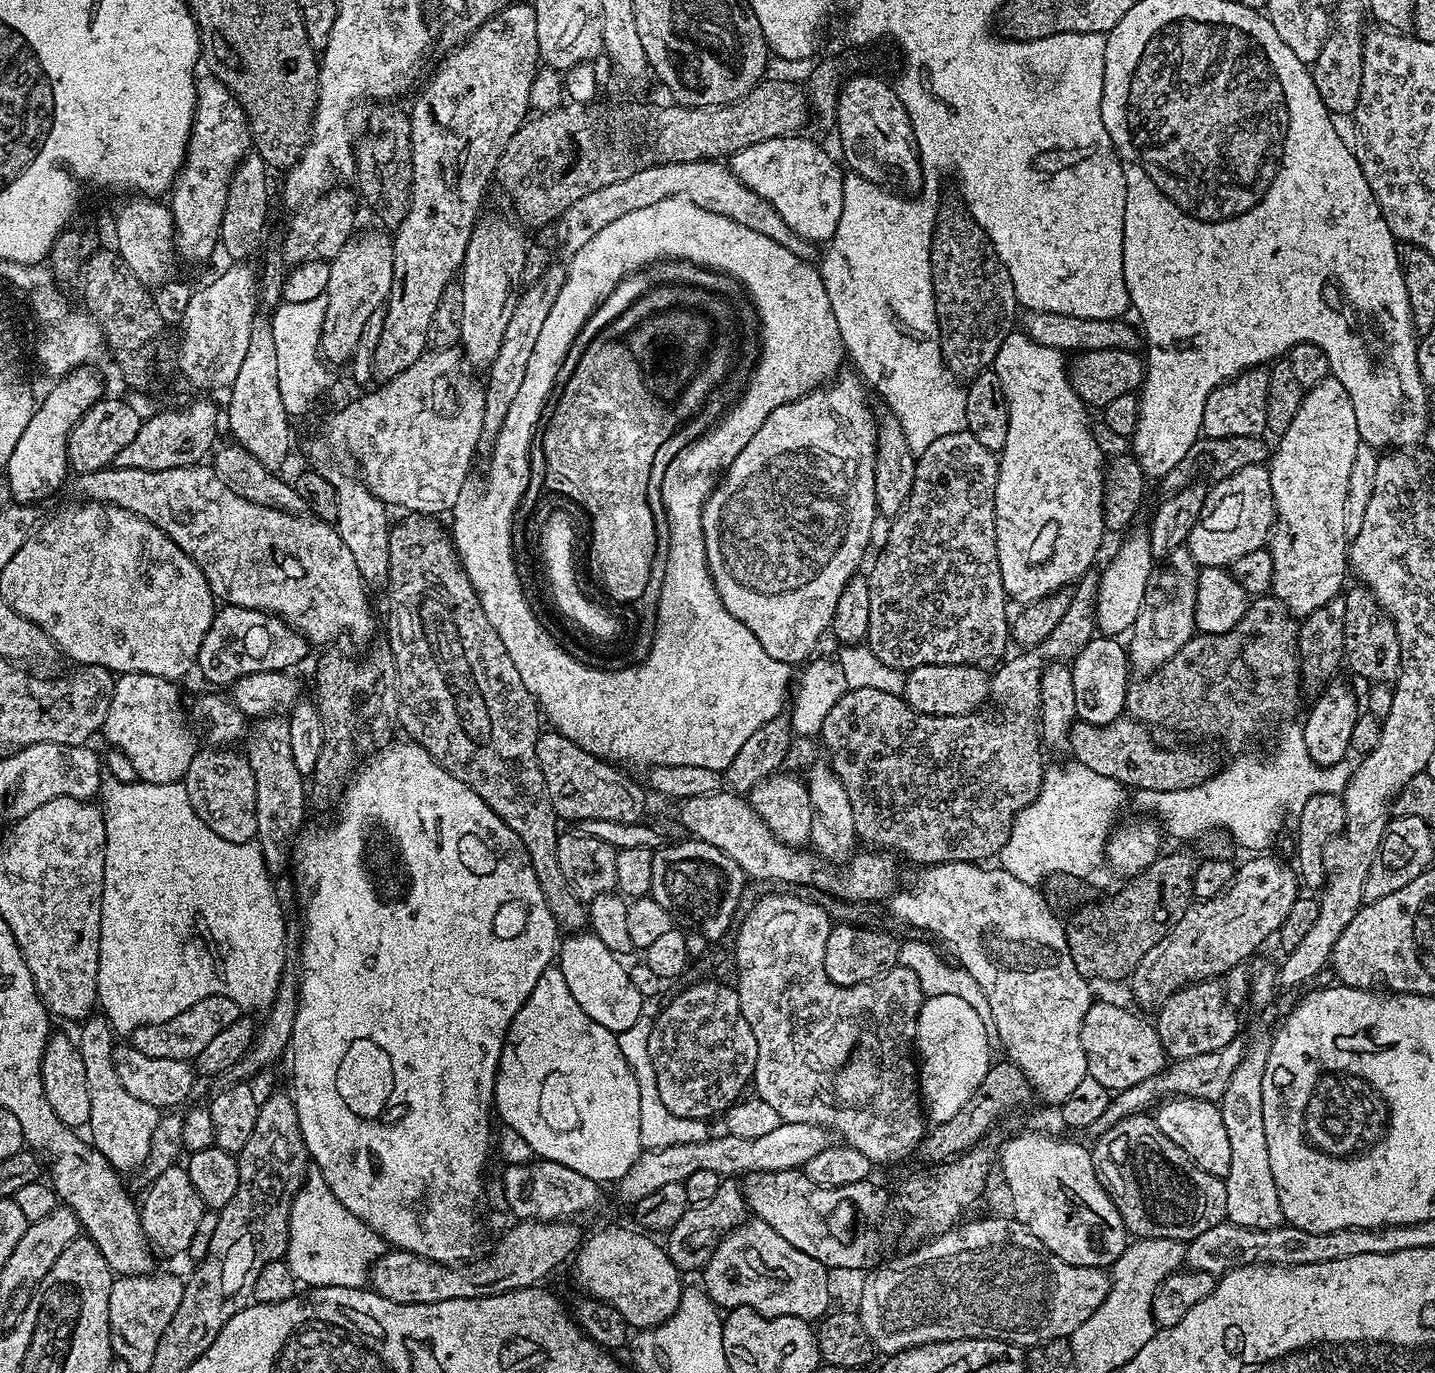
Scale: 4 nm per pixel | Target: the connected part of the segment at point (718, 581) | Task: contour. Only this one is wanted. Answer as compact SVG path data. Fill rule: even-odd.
M856 374L844 375L837 375L827 386L815 388L812 392L801 396L799 400L778 406L778 410L770 413L766 422L758 426L758 434L754 434L754 438L750 438L750 442L742 446L742 454L734 458L732 465L721 475L720 483L712 489L712 493L704 501L702 534L705 538L706 562L722 605L754 634L754 638L758 638L762 650L766 650L770 658L778 658L789 666L797 666L796 664L800 663L803 665L816 652L814 651L816 643L823 638L824 632L826 636L831 629L838 598L841 597L842 590L852 576L861 571L860 563L864 560L864 551L872 540L872 527L875 526L876 520L878 521L874 498L876 417L873 409L868 409L869 393L861 377Z

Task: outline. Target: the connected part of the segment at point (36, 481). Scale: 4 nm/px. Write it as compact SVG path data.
M77 369L67 376L55 381L52 393L37 407L30 418L30 426L26 426L22 438L18 438L18 446L14 446L14 454L10 454L6 479L12 491L13 501L17 504L39 505L39 500L48 500L52 492L56 492L70 476L68 462L68 439L76 423L92 409L105 395L104 384L96 370Z

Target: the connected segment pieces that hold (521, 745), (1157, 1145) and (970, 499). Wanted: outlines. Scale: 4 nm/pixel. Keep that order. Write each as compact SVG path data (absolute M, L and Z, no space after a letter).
M408 514L403 518L405 520L401 524L393 523L391 525L388 534L390 570L388 571L388 583L386 585L388 600L392 603L392 641L390 641L390 647L396 655L396 697L398 698L396 718L399 727L401 729L404 727L404 732L408 735L405 737L411 743L423 746L451 776L458 778L458 782L466 782L470 786L470 790L477 792L486 802L486 806L490 806L490 810L497 812L506 822L506 826L510 826L510 830L514 830L514 834L518 834L522 846L526 846L526 854L530 854L530 866L534 866L534 874L538 878L538 886L546 898L546 906L550 906L550 914L554 914L557 925L563 931L565 928L568 934L579 933L576 932L579 928L582 930L588 928L588 910L585 901L581 900L566 882L566 874L562 874L562 866L558 866L558 838L560 837L558 827L556 828L558 817L552 805L550 794L546 790L546 778L542 774L542 766L538 762L538 754L536 753L536 743L542 731L542 725L540 725L540 720L542 724L542 713L536 700L530 694L530 690L526 690L526 682L522 682L522 677L518 675L518 670L514 666L510 654L506 654L506 646L502 646L502 638L498 638L498 630L494 630L494 626L490 626L490 618L486 618L486 610L482 610L480 596L464 572L464 566L458 559L455 547L446 539L445 525L443 528L439 524L441 522L439 519L419 514Z
M1141 1114L1139 1116L1131 1116L1110 1126L1110 1130L1099 1133L1095 1137L1096 1145L1091 1145L1090 1151L1092 1161L1096 1167L1096 1173L1100 1175L1100 1180L1104 1184L1104 1189L1110 1194L1110 1198L1114 1202L1114 1206L1118 1210L1118 1214L1122 1216L1122 1222L1126 1226L1126 1230L1133 1237L1149 1240L1150 1238L1170 1238L1171 1240L1183 1240L1185 1242L1198 1238L1198 1234L1202 1234L1205 1230L1210 1230L1214 1226L1225 1223L1226 1220L1226 1186L1223 1179L1214 1174L1206 1174L1206 1170L1202 1170L1195 1164L1186 1154L1186 1150L1182 1150L1182 1146L1178 1146L1174 1142L1170 1142L1170 1138L1166 1138L1166 1134L1162 1134L1162 1130L1158 1130L1155 1119L1151 1115Z
M967 430L958 434L946 434L946 438L938 438L938 442L926 446L926 450L919 453L914 470L914 486L910 486L910 498L904 509L891 521L892 529L888 532L888 541L885 542L884 549L877 554L872 569L866 572L870 592L870 620L866 646L886 666L901 670L927 664L989 666L988 664L995 665L1005 659L1009 651L1008 644L1010 645L1010 611L1008 612L1009 601L1002 586L996 549L996 483L999 469L997 453L986 450L986 446L982 446L982 442L978 442L978 438L971 436Z

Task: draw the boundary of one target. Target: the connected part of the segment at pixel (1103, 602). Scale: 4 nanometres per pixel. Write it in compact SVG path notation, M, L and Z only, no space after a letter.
M1133 531L1133 536L1125 535L1120 549L1112 556L1108 569L1100 572L1100 585L1096 591L1096 626L1103 635L1120 638L1133 626L1142 610L1146 598L1146 582L1154 567L1154 557L1150 550L1150 538L1143 532Z

